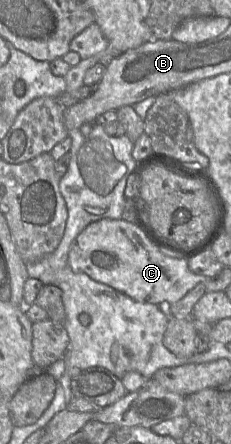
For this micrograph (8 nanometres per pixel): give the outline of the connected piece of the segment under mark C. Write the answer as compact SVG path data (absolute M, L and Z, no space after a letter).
M104 218L90 223L72 242L68 264L75 273L85 273L96 282L106 284L135 301L167 307L182 299L198 283L205 282L204 276L193 273L188 267L190 258L163 247L140 224L124 219Z

